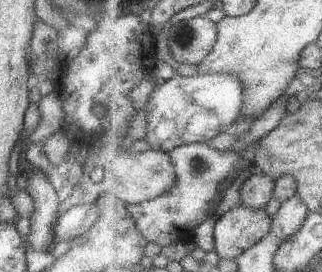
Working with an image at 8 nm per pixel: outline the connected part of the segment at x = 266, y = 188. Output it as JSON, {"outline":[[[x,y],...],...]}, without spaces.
{"outline":[[[262,172],[252,175],[244,181],[239,191],[242,205],[255,211],[267,209],[267,205],[271,203],[275,195],[275,182],[276,180],[271,175]]]}

